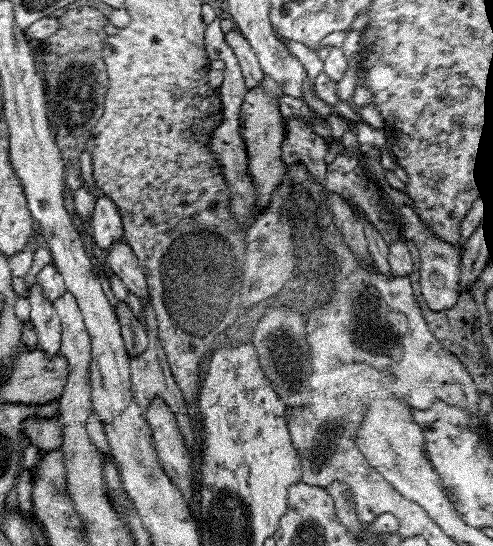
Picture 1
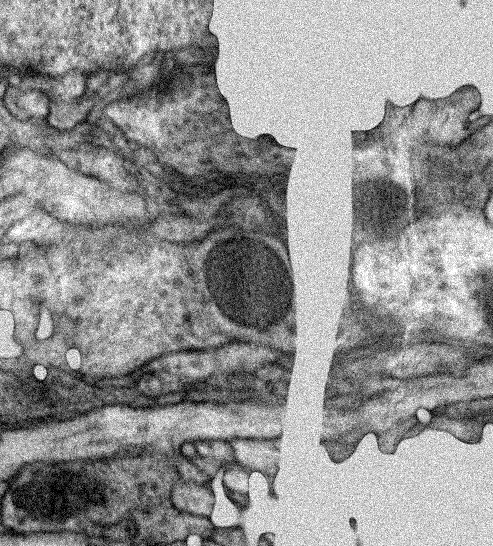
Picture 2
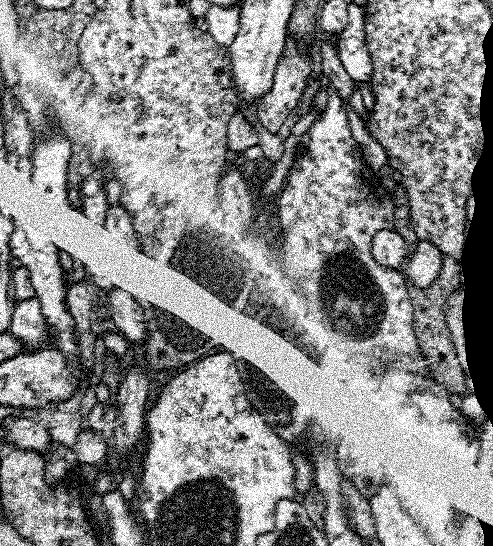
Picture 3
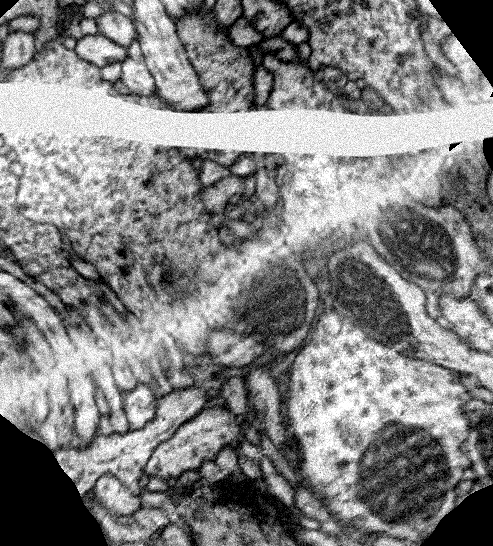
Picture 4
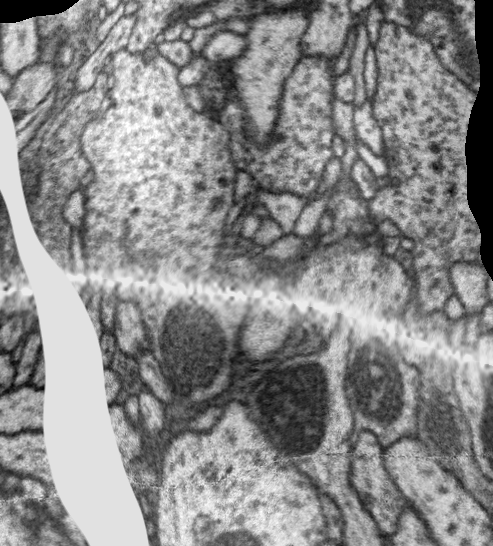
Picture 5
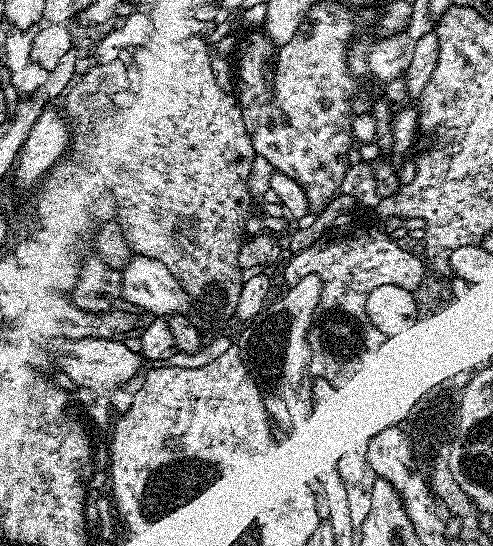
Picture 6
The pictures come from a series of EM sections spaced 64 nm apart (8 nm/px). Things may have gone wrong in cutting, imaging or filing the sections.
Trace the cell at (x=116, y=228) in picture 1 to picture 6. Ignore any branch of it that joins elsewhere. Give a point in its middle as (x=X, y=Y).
(x=151, y=287)

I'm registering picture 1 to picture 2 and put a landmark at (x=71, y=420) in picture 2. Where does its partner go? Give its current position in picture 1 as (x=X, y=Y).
(x=47, y=124)

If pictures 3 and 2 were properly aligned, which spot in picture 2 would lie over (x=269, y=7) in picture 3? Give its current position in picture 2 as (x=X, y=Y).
(x=23, y=173)

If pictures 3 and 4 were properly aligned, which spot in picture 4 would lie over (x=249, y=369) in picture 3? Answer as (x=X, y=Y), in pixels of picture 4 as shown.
(x=356, y=311)

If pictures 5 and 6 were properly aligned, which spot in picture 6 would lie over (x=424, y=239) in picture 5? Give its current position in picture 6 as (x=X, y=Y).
(x=432, y=228)

